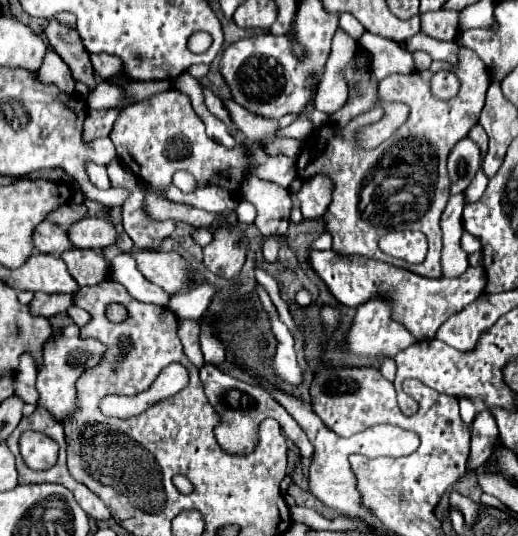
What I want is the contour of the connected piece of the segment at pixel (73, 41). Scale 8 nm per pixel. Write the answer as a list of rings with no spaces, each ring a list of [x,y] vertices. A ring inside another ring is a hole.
[[[49,19],[45,35],[47,35],[49,45],[69,65],[73,79],[81,81],[89,89],[93,89],[97,83],[95,83],[95,77],[93,77],[93,67],[91,67],[91,61],[89,61],[89,53],[85,51],[79,33],[59,25],[55,19]]]

